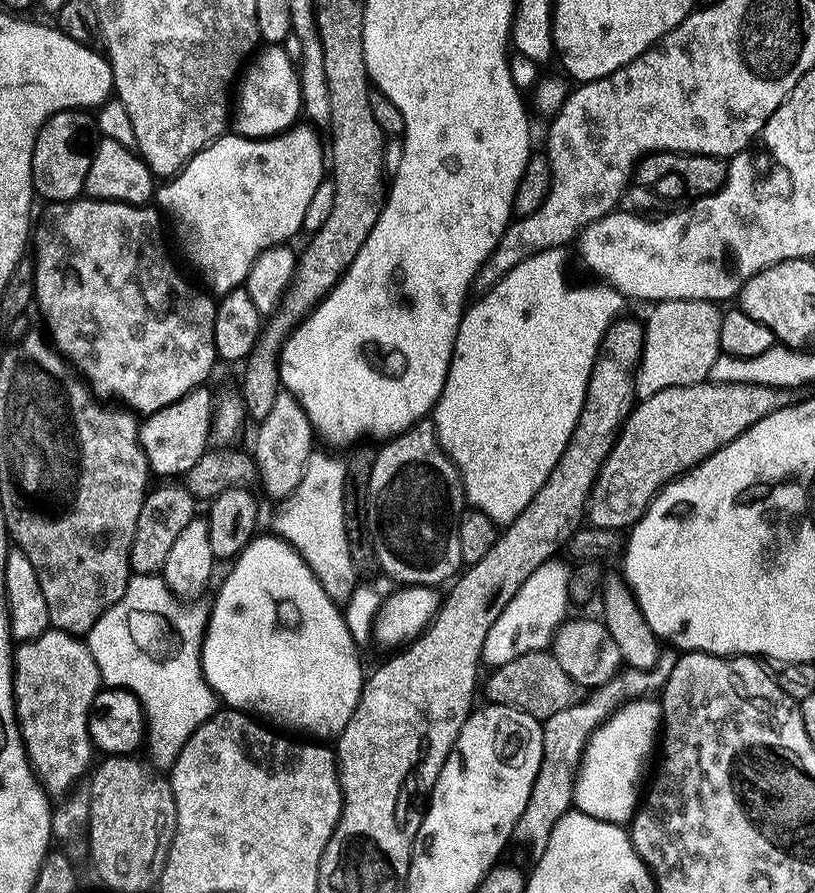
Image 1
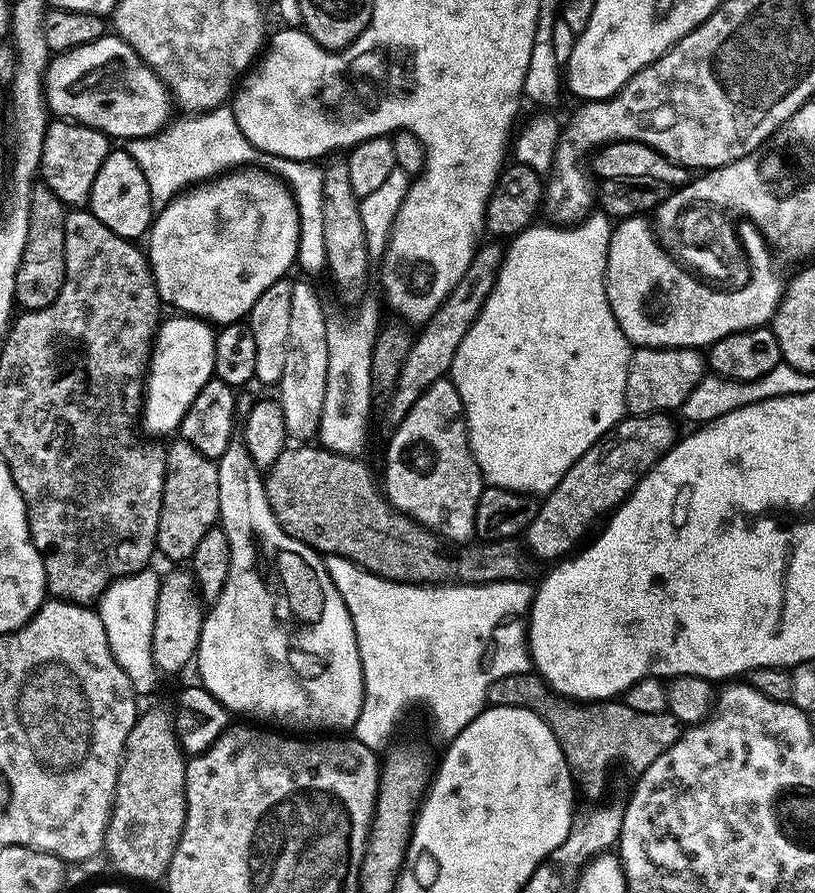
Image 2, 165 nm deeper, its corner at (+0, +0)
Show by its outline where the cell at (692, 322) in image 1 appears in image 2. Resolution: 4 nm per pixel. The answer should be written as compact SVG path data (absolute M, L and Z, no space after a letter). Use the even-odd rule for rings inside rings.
M641 348L633 351L630 362L630 374L626 378L627 411L632 416L659 416L661 414L676 414L683 409L686 398L694 394L698 382L706 375L706 360L694 348Z

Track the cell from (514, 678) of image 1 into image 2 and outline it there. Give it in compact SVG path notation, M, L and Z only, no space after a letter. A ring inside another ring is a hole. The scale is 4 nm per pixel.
M532 672L514 674L510 678L502 678L499 682L494 682L494 686L490 686L488 702L493 708L525 708L534 714L538 714L538 718L542 718L542 722L546 722L546 726L550 726L554 738L558 738L558 742L562 746L562 754L566 758L566 762L572 767L573 773L578 777L578 784L583 795L585 792L592 799L592 802L603 801L600 799L603 798L604 791L608 788L608 767L615 760L621 760L633 772L633 777L639 778L644 775L646 770L650 770L650 766L666 750L670 750L670 746L678 743L682 735L680 721L671 714L656 716L654 714L639 713L638 710L632 710L625 702L577 702L565 700L563 696L557 696L540 679L539 675Z

